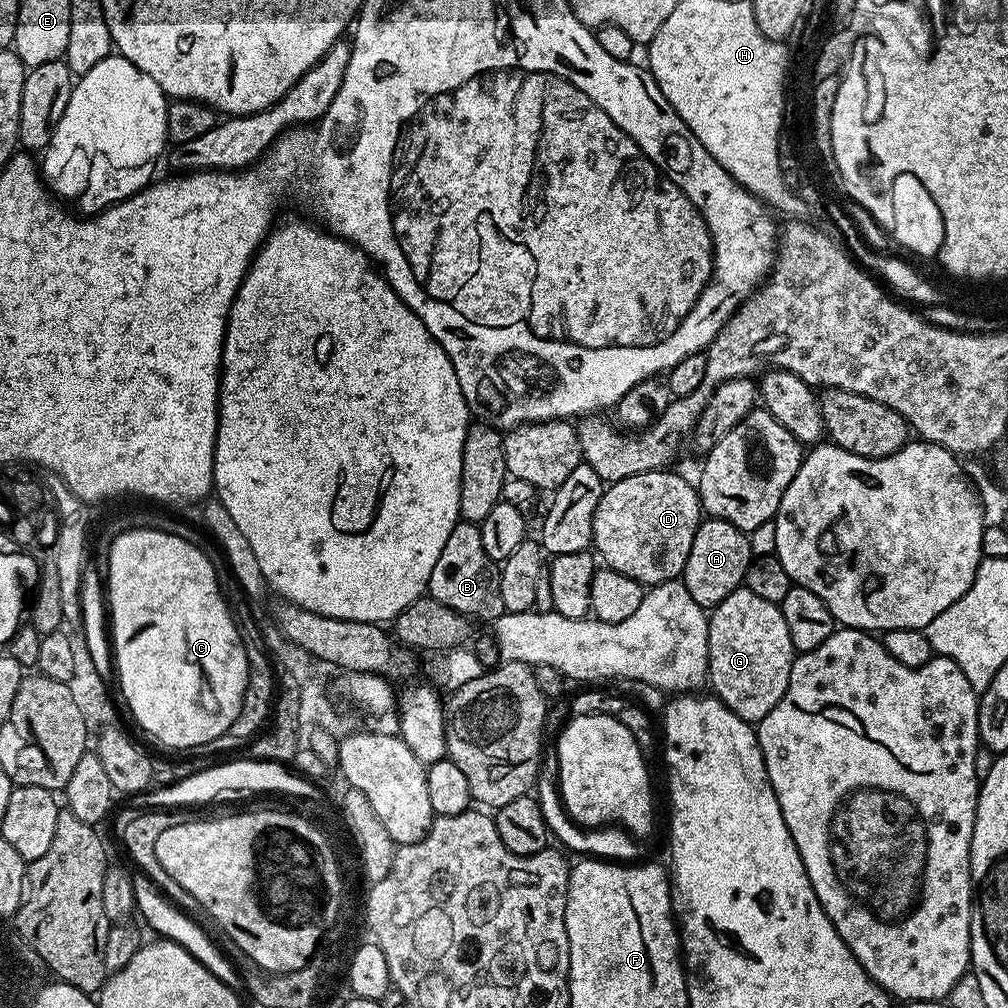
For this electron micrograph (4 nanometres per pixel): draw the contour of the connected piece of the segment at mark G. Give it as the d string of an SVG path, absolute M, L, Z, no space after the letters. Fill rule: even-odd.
M741 586L735 588L721 604L711 609L708 617L707 683L710 685L710 688L712 684L713 690L711 689L711 691L714 693L715 699L722 701L734 714L738 714L738 718L742 718L745 722L753 726L759 725L760 720L766 718L766 714L770 714L770 710L774 710L774 706L778 706L778 702L782 702L782 694L786 694L786 686L790 682L790 670L792 669L793 659L794 649L790 642L790 630L786 630L786 618L782 614L779 604L766 602L766 598L758 598L758 594L754 594L749 588Z

